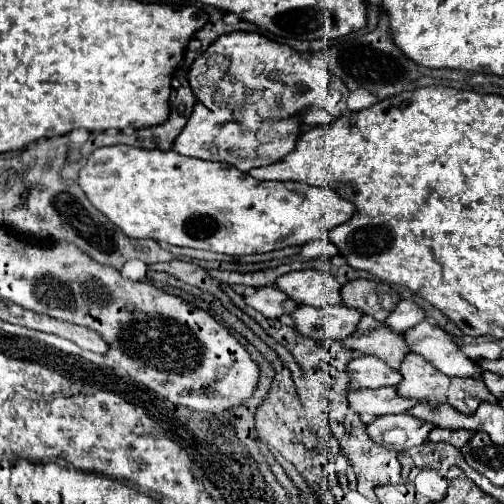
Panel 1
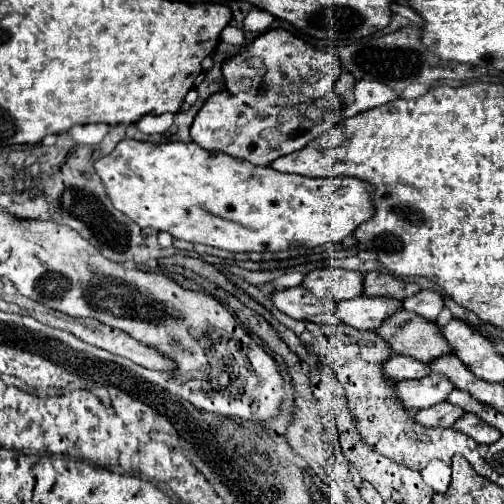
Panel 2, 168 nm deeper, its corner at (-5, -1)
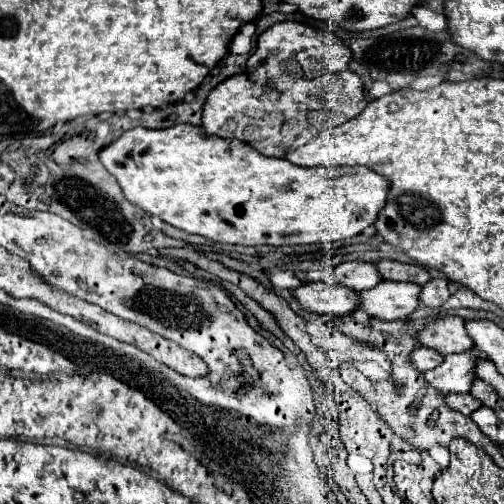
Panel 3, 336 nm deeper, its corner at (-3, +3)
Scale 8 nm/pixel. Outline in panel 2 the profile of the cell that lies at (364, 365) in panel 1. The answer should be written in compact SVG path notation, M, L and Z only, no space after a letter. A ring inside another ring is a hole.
M392 356L384 364L384 372L388 378L392 378L396 382L408 380L408 378L424 378L430 374L426 362L420 362L416 358L408 358L408 356Z

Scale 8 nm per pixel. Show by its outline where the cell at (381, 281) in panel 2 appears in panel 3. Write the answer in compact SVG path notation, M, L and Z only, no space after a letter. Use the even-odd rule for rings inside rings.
M378 260L376 268L378 268L382 280L414 282L418 286L424 286L430 280L430 276L424 268L410 266L410 264L400 264L400 262L394 262L394 260Z

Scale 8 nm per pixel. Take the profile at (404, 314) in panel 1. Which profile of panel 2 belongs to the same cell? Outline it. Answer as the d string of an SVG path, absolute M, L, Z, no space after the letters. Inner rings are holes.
M420 290L418 294L404 300L404 308L434 322L444 308L444 296L434 290Z

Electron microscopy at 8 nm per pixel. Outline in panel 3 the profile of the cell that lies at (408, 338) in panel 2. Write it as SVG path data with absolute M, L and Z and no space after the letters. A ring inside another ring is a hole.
M444 316L428 322L418 332L418 346L432 348L442 356L454 352L466 352L474 344L464 330L464 318L458 316Z

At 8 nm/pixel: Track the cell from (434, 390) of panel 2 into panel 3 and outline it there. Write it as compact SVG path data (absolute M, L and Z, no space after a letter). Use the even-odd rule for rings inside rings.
M468 350L462 354L450 354L444 358L440 366L426 372L424 378L430 386L434 386L438 392L468 392L470 382L474 380L474 358L484 358L478 350Z

